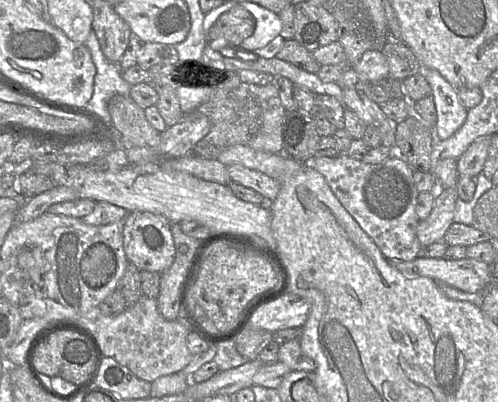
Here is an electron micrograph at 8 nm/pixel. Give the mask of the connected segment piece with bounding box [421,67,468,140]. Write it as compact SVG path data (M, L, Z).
M422 67L421 73L431 86L435 103L435 138L446 140L464 124L468 110L461 104L457 90L438 71Z

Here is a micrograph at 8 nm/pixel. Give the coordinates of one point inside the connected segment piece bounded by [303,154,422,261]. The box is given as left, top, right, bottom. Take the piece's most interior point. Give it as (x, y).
(382, 198)

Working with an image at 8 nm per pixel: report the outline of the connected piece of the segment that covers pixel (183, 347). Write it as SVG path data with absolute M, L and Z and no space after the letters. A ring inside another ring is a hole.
M145 295L115 317L106 316L99 307L94 307L74 321L92 332L105 357L113 358L149 383L182 371L193 356L186 343L187 329L177 320L166 320L158 311L157 299Z

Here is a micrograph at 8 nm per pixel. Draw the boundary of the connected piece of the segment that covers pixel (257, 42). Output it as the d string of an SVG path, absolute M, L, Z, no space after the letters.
M250 1L240 4L253 15L256 26L252 36L244 40L239 47L246 51L254 51L265 47L280 34L282 21L278 14Z

